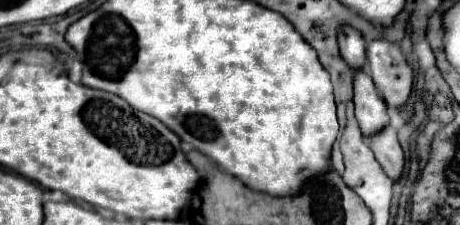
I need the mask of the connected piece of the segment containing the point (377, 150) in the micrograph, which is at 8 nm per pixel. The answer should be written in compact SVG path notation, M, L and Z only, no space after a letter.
M385 127L379 135L373 135L367 139L367 145L373 149L375 159L381 163L381 169L389 179L395 183L403 175L405 159L403 159L403 149L397 141L397 129L395 127Z

